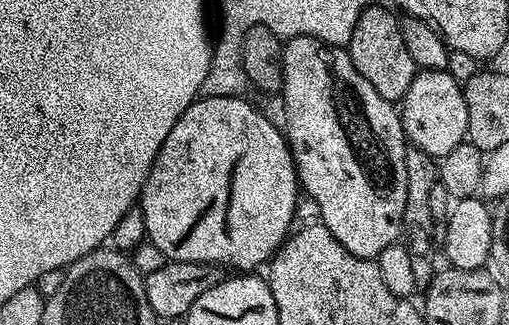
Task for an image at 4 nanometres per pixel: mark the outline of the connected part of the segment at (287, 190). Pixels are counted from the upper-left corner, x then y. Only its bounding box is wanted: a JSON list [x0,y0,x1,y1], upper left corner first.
[138,94,301,272]

